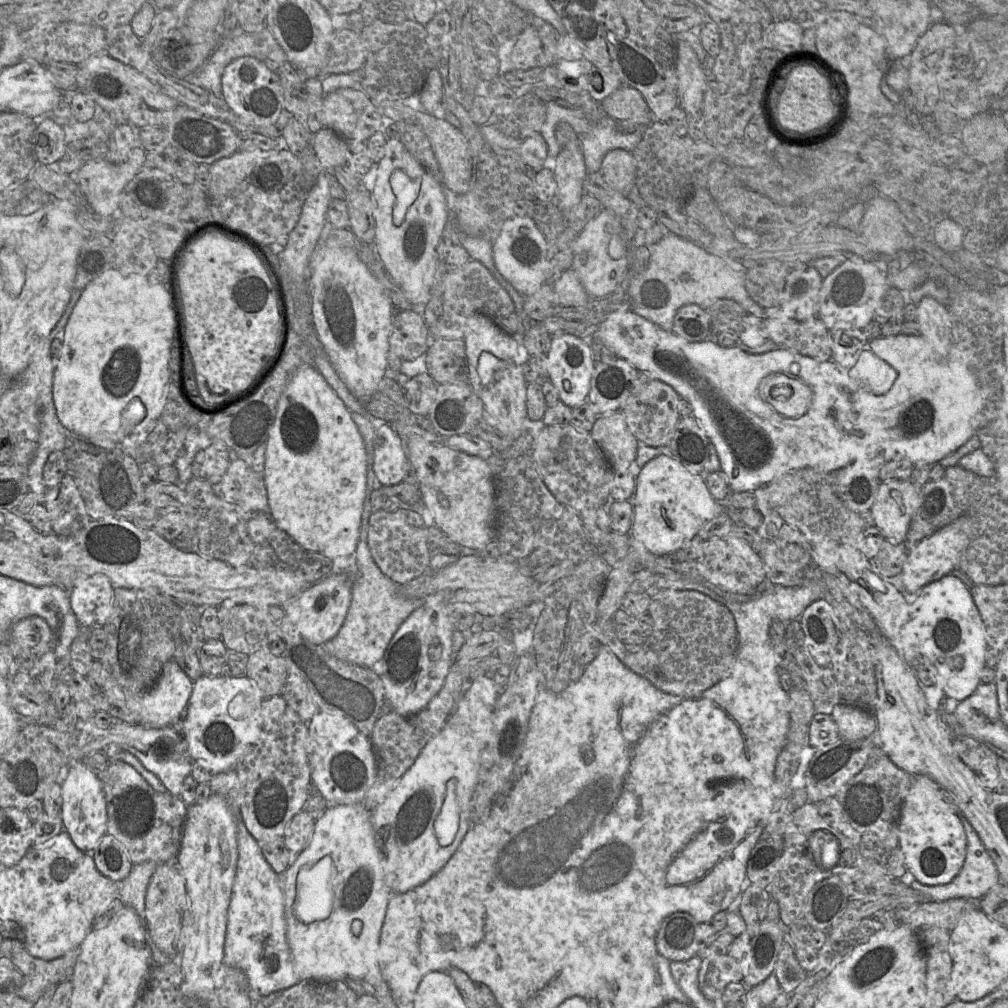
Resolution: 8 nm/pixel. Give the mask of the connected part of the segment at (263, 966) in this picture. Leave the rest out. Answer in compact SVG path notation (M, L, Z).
M234 771L212 774L209 786L230 806L236 823L238 861L228 907L223 965L241 970L251 992L259 996L284 990L300 982L293 967L287 940L284 897L280 877L265 860L258 841L250 834L240 814L238 781Z

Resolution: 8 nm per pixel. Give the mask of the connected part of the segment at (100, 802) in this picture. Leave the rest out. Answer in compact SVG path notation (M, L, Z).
M79 761L66 767L66 777L61 783L61 788L61 818L64 830L78 849L92 854L107 833L107 804L101 780L83 761Z

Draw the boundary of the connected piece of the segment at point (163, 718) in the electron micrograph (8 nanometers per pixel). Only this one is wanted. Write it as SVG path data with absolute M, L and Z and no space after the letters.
M168 661L163 666L155 684L143 696L140 724L151 727L165 727L180 717L184 719L185 710L193 690L193 683L175 661Z

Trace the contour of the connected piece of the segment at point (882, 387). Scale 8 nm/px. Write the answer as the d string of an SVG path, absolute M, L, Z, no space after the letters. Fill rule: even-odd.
M863 351L850 369L849 376L865 385L874 395L883 395L894 384L897 372L871 352Z

